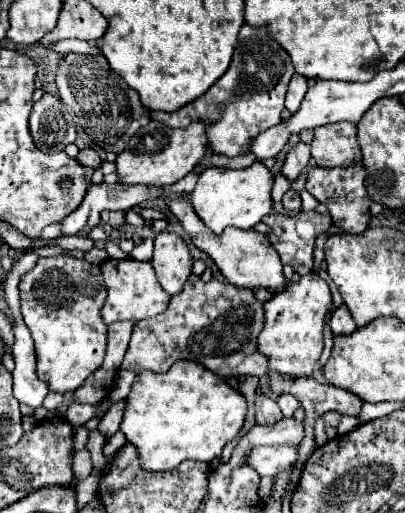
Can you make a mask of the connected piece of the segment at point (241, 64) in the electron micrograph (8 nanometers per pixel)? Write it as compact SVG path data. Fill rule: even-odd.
M244 23L238 35L232 63L222 79L218 79L202 97L194 99L182 109L174 113L154 111L152 119L162 121L170 127L186 127L192 121L202 119L208 127L208 141L212 151L226 157L236 157L248 151L248 141L252 137L282 121L280 113L284 109L284 95L292 75L294 65L282 45L278 45L278 41L270 37L264 27L252 27Z

